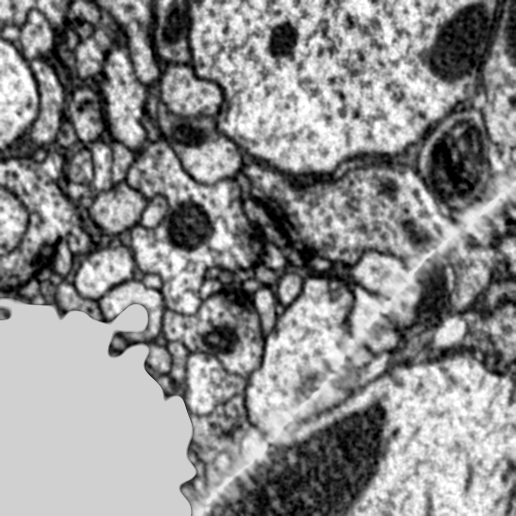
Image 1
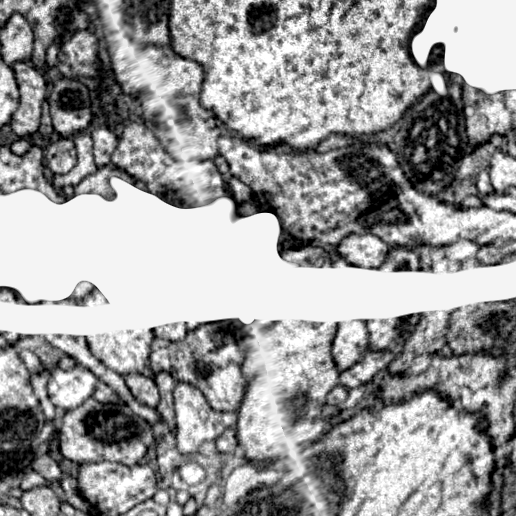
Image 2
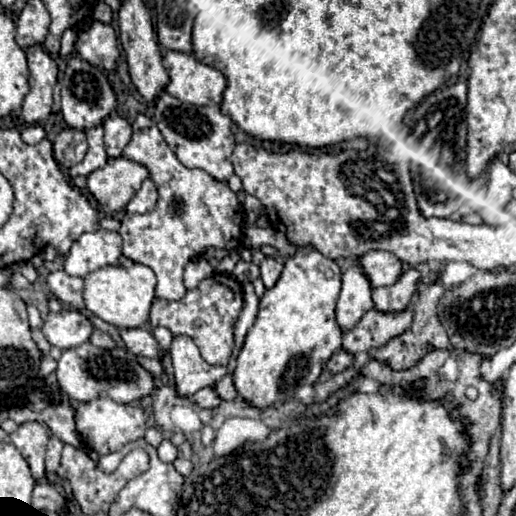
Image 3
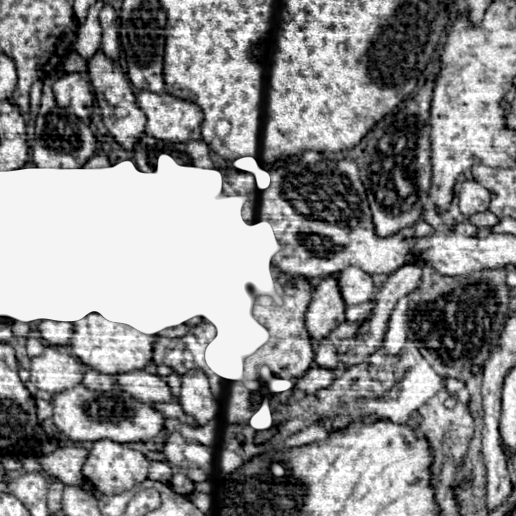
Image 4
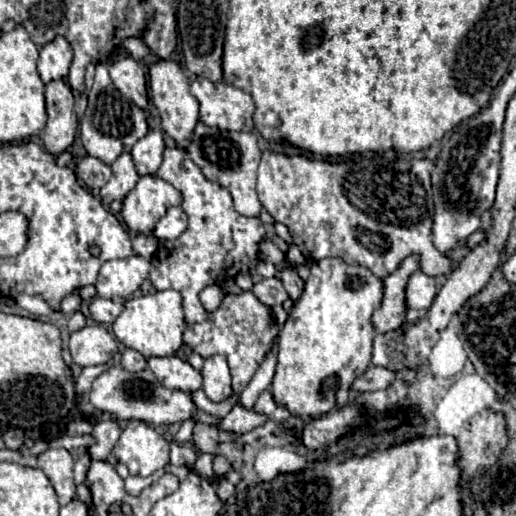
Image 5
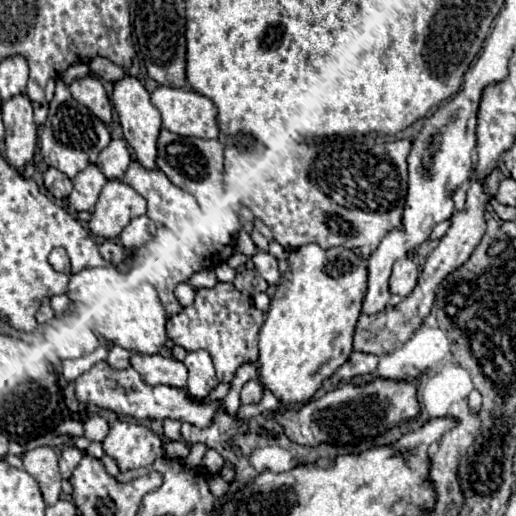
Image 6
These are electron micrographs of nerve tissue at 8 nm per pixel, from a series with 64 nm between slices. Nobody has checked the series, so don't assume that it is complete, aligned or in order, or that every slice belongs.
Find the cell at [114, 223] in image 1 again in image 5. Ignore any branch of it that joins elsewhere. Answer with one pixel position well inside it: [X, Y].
[142, 209]

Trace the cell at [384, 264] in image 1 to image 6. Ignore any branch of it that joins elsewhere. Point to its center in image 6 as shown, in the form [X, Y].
[404, 277]

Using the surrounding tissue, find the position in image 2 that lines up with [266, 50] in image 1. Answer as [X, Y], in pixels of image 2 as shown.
[242, 31]

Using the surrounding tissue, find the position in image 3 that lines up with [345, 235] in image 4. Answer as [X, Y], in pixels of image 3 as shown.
[385, 219]

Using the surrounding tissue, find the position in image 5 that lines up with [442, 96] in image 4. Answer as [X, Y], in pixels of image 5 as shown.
[514, 107]

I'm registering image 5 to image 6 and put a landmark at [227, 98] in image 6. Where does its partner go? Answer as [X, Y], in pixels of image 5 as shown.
[268, 94]

